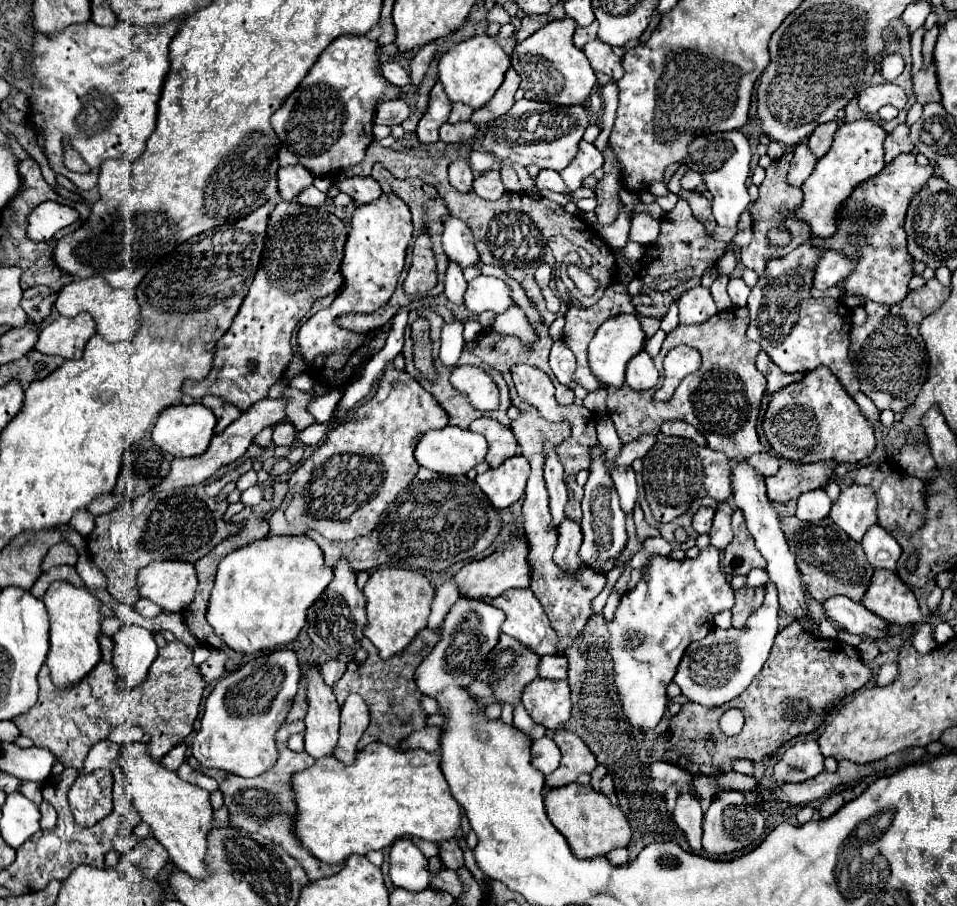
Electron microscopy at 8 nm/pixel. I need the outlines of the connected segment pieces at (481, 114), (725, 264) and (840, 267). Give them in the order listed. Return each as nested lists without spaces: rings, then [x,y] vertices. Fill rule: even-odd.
[[[509,69],[503,85],[497,89],[493,99],[485,107],[475,111],[471,115],[471,121],[473,123],[489,123],[489,121],[505,115],[513,107],[513,103],[515,103],[513,97],[515,97],[517,89],[519,89],[519,75],[517,75],[515,69]]]
[[[727,247],[716,263],[718,274],[725,274],[729,276],[735,269],[736,264],[737,260],[734,251],[731,248]]]
[[[825,251],[821,255],[821,261],[817,261],[813,287],[821,289],[821,291],[829,289],[829,287],[837,285],[839,281],[843,281],[845,277],[849,277],[849,273],[853,273],[853,269],[855,269],[855,263],[849,261],[843,253]]]

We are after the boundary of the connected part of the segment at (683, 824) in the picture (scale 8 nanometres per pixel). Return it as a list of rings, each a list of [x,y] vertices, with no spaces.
[[[681,793],[677,797],[677,807],[673,813],[673,819],[677,823],[679,829],[685,831],[687,843],[691,845],[693,851],[701,849],[701,823],[703,823],[703,811],[701,811],[701,803],[691,797],[689,793]]]

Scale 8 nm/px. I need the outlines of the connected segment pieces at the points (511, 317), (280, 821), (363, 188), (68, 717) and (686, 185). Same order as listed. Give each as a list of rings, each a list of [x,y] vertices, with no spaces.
[[[511,305],[505,313],[499,313],[493,323],[493,331],[497,331],[499,335],[517,335],[523,343],[533,343],[537,339],[537,333],[533,331],[519,305]]]
[[[295,721],[295,723],[283,723],[281,729],[277,731],[277,751],[279,751],[279,759],[277,763],[273,765],[273,769],[269,769],[269,773],[263,773],[261,777],[253,777],[253,779],[245,779],[245,777],[237,777],[233,773],[225,773],[225,771],[219,771],[219,769],[205,769],[205,767],[199,767],[207,777],[215,777],[215,781],[219,783],[219,789],[225,797],[225,807],[229,809],[231,813],[231,825],[235,827],[241,827],[249,833],[261,833],[263,837],[271,839],[273,843],[281,845],[291,857],[295,857],[303,869],[307,871],[307,877],[311,881],[315,879],[321,879],[321,877],[329,877],[331,873],[337,873],[341,865],[327,865],[327,863],[321,863],[317,861],[315,857],[311,857],[295,839],[293,835],[293,829],[291,829],[291,823],[293,823],[293,815],[295,815],[295,801],[293,801],[293,791],[291,791],[291,775],[313,765],[315,759],[309,757],[309,753],[295,753],[291,749],[287,749],[287,739],[289,735],[293,733],[299,733],[305,729],[305,723],[303,721]]]
[[[349,177],[337,183],[337,187],[339,191],[351,195],[351,199],[361,205],[375,201],[381,195],[381,187],[373,177]]]
[[[181,641],[167,643],[159,649],[147,681],[129,693],[117,689],[117,675],[110,663],[101,661],[79,685],[63,691],[51,683],[49,671],[43,665],[39,671],[39,701],[13,723],[19,727],[21,735],[33,739],[35,747],[49,749],[65,767],[83,769],[83,759],[95,743],[107,739],[113,727],[121,723],[133,725],[133,721],[137,721],[139,727],[149,731],[151,741],[147,749],[151,757],[161,761],[193,731],[193,723],[199,715],[205,681],[199,677],[191,657],[193,651]]]
[[[687,171],[687,173],[683,175],[683,179],[681,179],[679,187],[681,187],[681,189],[685,189],[685,191],[691,191],[691,189],[703,191],[703,189],[705,189],[705,185],[703,185],[703,181],[701,181],[701,175],[699,175],[699,173],[695,173],[695,171]]]

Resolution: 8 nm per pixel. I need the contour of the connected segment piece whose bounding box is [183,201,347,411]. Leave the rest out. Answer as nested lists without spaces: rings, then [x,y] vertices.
[[[297,201],[277,203],[269,215],[267,239],[265,239],[259,269],[255,273],[255,279],[251,283],[247,297],[243,299],[243,305],[237,317],[233,319],[231,329],[217,343],[213,369],[201,381],[185,381],[183,391],[191,395],[193,399],[201,399],[205,395],[217,395],[225,399],[227,403],[237,405],[241,411],[247,411],[253,403],[265,399],[269,393],[269,387],[275,385],[283,377],[283,371],[293,357],[291,337],[297,325],[301,323],[301,319],[311,311],[317,297],[331,295],[343,285],[341,257],[343,257],[345,241],[347,241],[347,229],[345,229],[345,223],[337,215],[321,207],[299,205]]]

